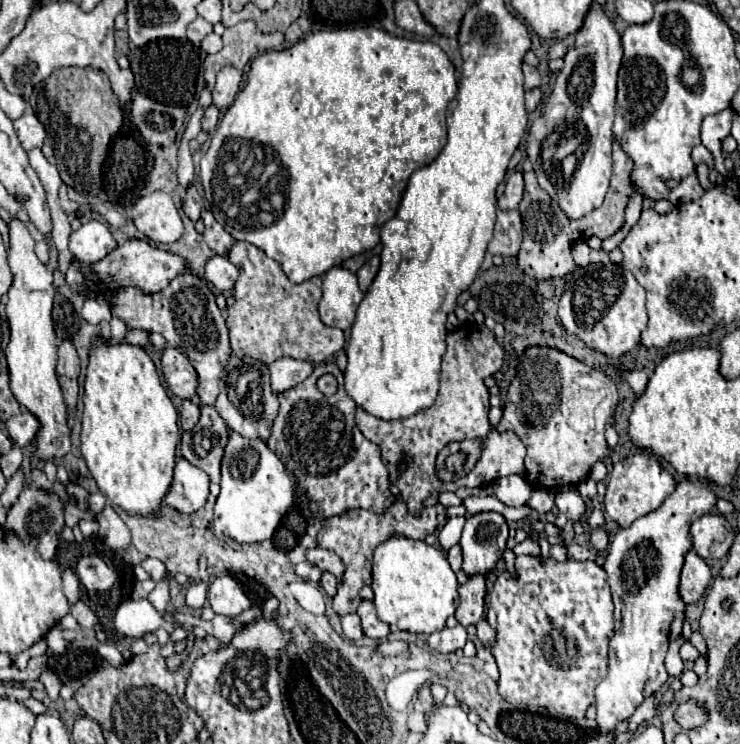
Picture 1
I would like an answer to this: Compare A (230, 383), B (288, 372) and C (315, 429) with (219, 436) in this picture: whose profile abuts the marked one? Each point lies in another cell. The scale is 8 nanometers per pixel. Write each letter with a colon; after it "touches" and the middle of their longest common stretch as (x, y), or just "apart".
A: touches (221, 417)
B: apart
C: apart

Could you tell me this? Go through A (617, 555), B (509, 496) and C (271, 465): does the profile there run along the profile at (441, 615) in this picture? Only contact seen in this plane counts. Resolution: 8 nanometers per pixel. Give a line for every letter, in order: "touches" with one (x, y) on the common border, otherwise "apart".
A: apart
B: apart
C: apart

